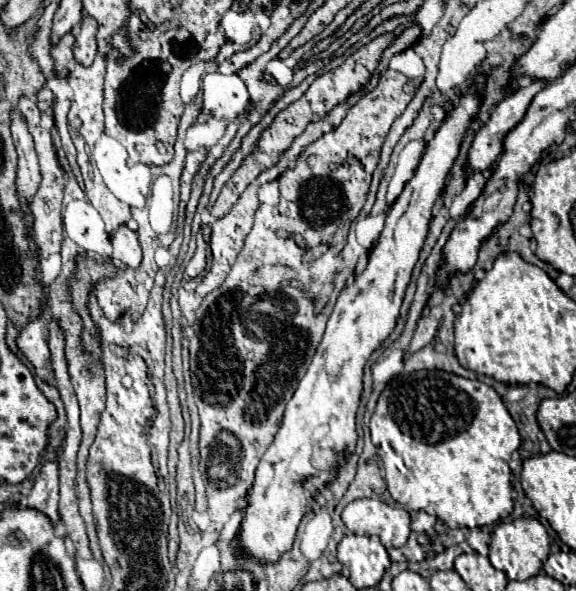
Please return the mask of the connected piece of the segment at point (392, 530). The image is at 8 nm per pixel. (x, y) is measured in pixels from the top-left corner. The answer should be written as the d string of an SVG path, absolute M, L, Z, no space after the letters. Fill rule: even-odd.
M356 499L356 501L348 503L346 509L342 511L342 521L356 535L378 535L386 549L402 547L410 535L408 511L397 506L386 505L380 499Z

